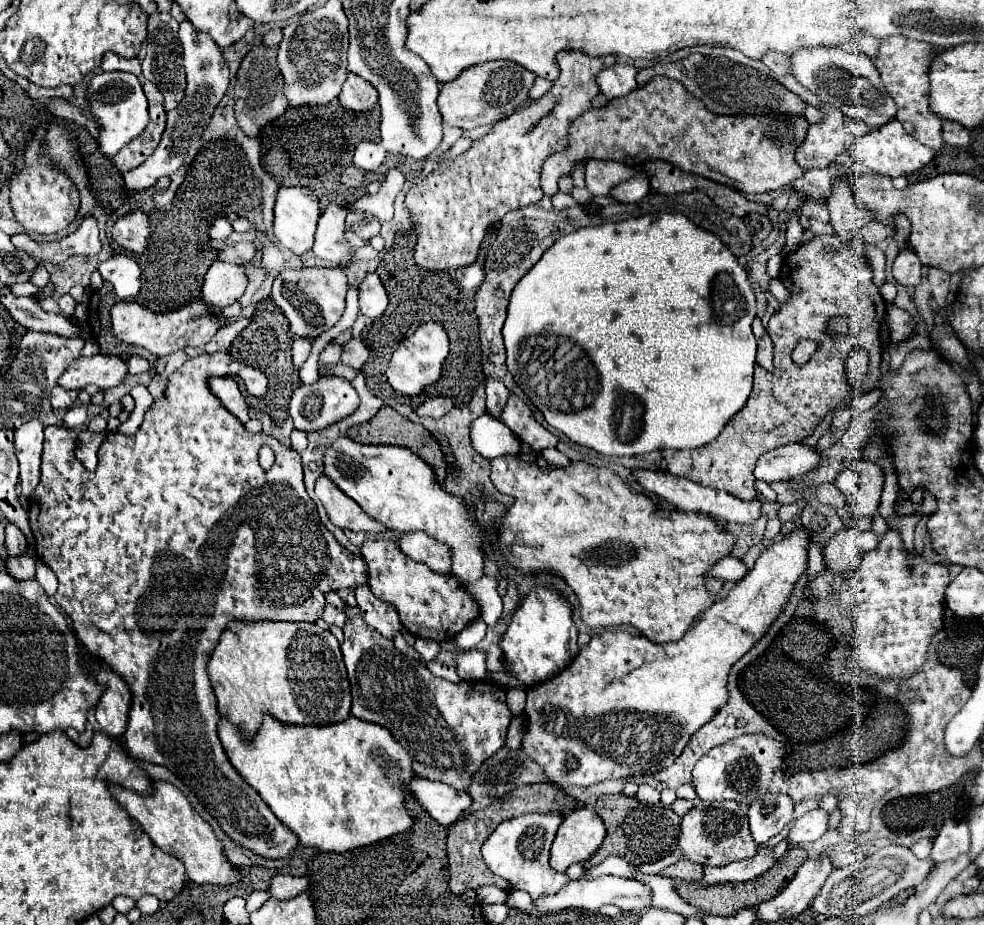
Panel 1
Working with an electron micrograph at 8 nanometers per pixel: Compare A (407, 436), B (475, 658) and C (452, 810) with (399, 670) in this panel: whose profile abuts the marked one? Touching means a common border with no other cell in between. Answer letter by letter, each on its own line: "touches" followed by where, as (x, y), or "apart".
A: apart
B: touches (474, 679)
C: touches (440, 781)

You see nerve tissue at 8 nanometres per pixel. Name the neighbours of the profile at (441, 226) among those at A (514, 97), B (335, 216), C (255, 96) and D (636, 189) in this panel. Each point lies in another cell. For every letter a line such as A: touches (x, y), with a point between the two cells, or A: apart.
A: touches (509, 116)
B: apart
C: apart
D: apart

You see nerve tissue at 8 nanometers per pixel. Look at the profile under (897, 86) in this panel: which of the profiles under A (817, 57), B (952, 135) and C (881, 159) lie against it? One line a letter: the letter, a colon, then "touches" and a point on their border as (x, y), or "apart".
A: touches (886, 89)
B: touches (941, 132)
C: touches (912, 135)

